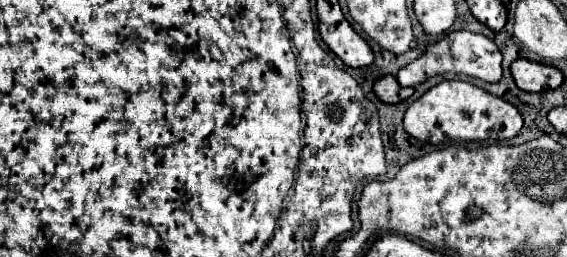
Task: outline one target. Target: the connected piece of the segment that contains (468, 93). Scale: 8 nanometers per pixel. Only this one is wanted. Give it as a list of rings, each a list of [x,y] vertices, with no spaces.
[[[442,81],[416,99],[404,115],[404,131],[424,143],[440,145],[448,141],[502,141],[512,139],[522,129],[516,107],[466,81]]]

